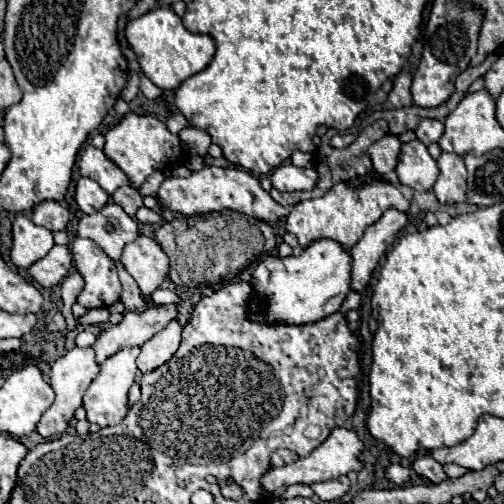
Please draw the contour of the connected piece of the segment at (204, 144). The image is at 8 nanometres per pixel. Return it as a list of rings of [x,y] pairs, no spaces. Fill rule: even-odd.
[[[193,126],[181,130],[179,138],[181,138],[185,150],[197,152],[199,156],[205,156],[207,154],[207,148],[211,144],[211,136],[205,130],[199,130],[199,128],[193,128]]]

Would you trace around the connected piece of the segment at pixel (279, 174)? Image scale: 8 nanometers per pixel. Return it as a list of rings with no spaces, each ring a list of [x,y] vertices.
[[[285,162],[271,172],[271,182],[281,192],[311,190],[317,184],[317,172],[313,168],[297,168],[291,162]]]

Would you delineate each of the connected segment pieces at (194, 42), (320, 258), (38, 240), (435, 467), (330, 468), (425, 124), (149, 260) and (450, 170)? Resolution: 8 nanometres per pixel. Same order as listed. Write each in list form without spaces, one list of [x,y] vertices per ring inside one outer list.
[[[163,6],[131,20],[125,28],[125,34],[133,46],[143,74],[161,90],[175,90],[183,80],[205,70],[215,54],[215,40],[209,34],[189,32],[177,14]]]
[[[319,238],[319,240],[311,242],[307,248],[303,248],[303,252],[299,256],[287,256],[287,258],[267,256],[265,260],[261,260],[255,274],[253,274],[253,286],[255,286],[255,292],[259,296],[263,296],[267,302],[265,308],[261,308],[257,302],[251,304],[249,316],[253,320],[285,322],[285,324],[317,322],[317,320],[327,318],[329,314],[337,312],[341,308],[343,300],[347,298],[347,294],[351,290],[351,254],[339,242],[335,242],[331,238]]]
[[[19,214],[13,222],[11,262],[19,268],[29,268],[53,248],[53,232],[45,226],[33,224],[31,218]]]
[[[417,456],[415,462],[413,462],[413,470],[419,476],[425,476],[427,480],[431,480],[433,484],[439,484],[439,482],[443,482],[447,478],[445,472],[443,472],[443,466],[437,460],[429,458],[429,456]]]
[[[333,428],[329,438],[319,448],[315,448],[309,456],[299,458],[295,464],[289,464],[283,468],[271,468],[261,478],[261,486],[263,486],[267,496],[279,498],[285,492],[285,488],[291,484],[313,484],[313,482],[323,482],[323,480],[335,480],[335,478],[345,476],[349,472],[359,472],[365,468],[365,462],[361,460],[363,450],[365,450],[365,446],[363,446],[363,442],[355,430]]]
[[[423,120],[421,124],[419,124],[419,128],[415,130],[415,134],[417,134],[417,138],[419,140],[423,140],[423,144],[431,144],[431,142],[437,142],[439,138],[441,138],[441,134],[443,134],[443,122],[441,120]]]
[[[137,236],[123,250],[123,266],[135,278],[141,296],[151,296],[169,274],[169,258],[149,236]]]
[[[441,152],[439,160],[439,178],[433,186],[437,198],[441,204],[455,204],[465,202],[465,190],[467,190],[467,170],[463,164],[463,158],[459,154]]]

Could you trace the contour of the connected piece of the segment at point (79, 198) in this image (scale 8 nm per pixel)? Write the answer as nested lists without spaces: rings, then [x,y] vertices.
[[[79,178],[77,186],[75,186],[75,202],[79,204],[81,212],[85,214],[93,214],[99,208],[103,208],[107,204],[107,192],[103,192],[103,188],[91,180],[91,178]]]

